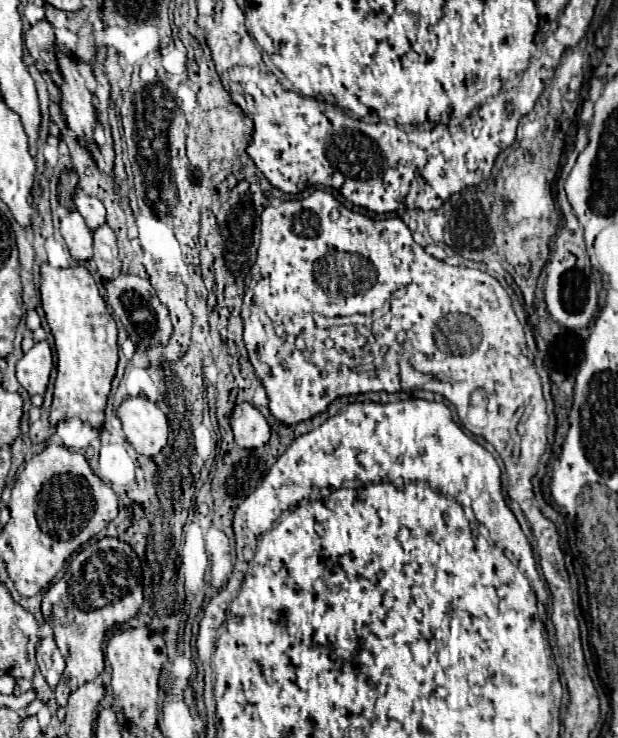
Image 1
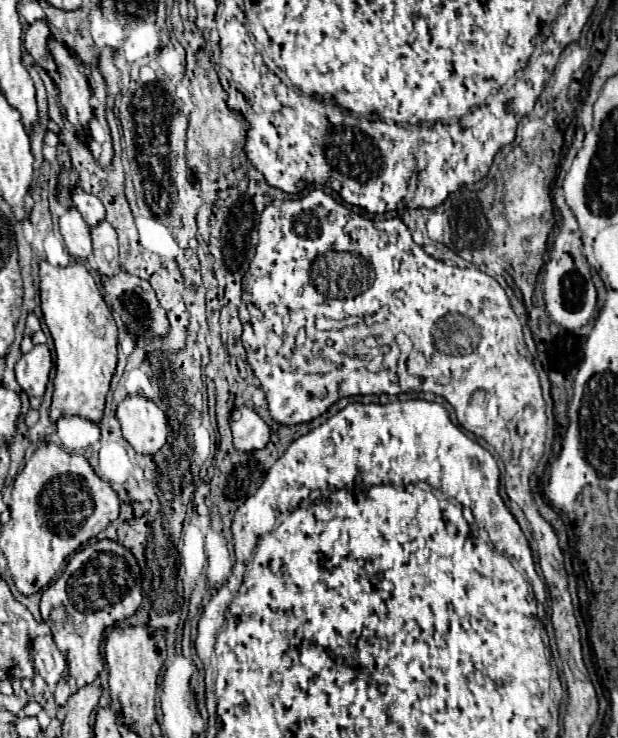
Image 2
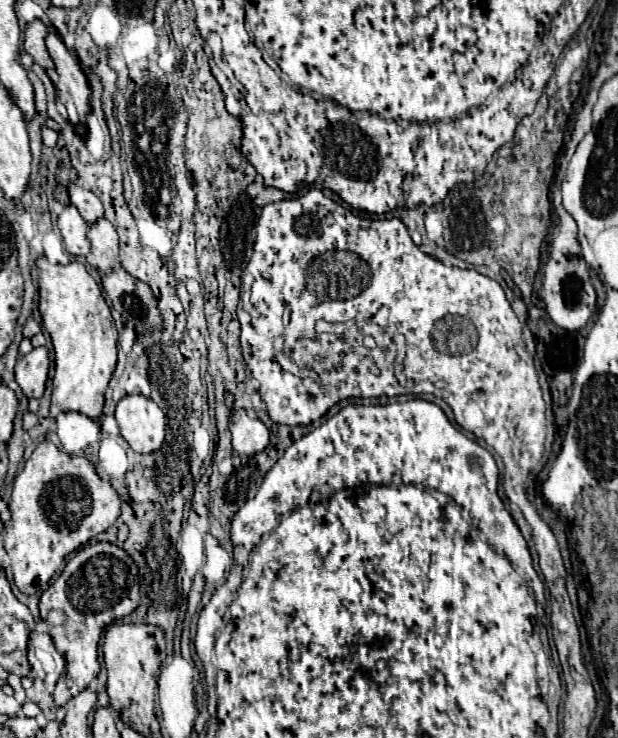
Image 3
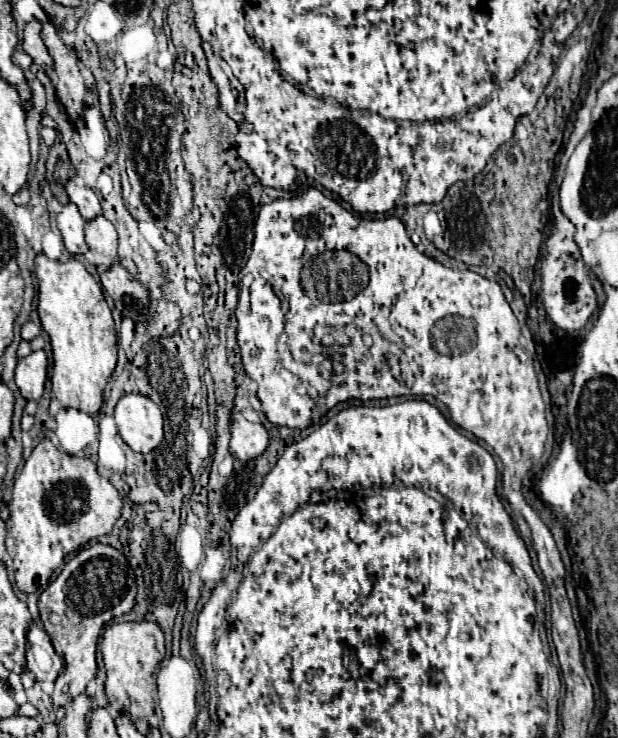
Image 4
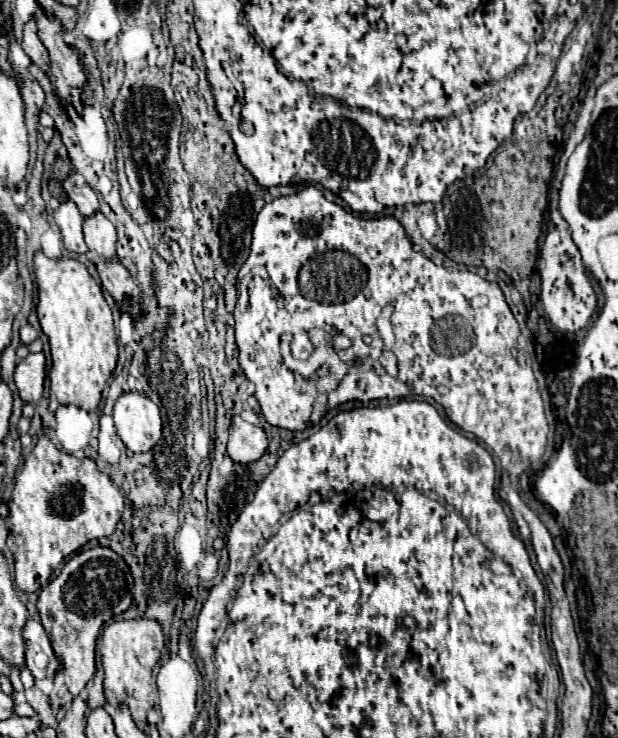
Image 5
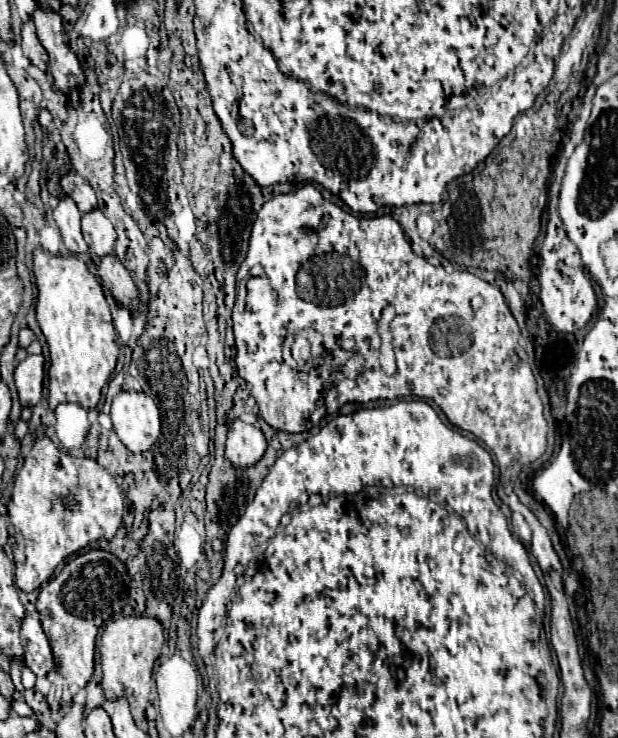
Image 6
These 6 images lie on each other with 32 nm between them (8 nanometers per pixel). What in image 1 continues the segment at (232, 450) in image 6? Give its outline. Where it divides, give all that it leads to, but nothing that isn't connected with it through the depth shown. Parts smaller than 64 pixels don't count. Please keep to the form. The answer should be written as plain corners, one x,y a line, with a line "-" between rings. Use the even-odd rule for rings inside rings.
250,402
236,404
230,414
234,440
240,448
260,448
270,438
270,426
266,418

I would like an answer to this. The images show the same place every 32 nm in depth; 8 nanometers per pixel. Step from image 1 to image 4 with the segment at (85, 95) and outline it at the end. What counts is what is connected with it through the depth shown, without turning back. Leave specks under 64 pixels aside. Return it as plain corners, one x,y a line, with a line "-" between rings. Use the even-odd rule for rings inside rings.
42,22
42,26
44,26
42,40
54,60
54,70
58,74
58,84
56,84
58,100
66,106
66,112
70,114
72,120
82,118
86,110
88,88
80,72
78,54
62,42
60,30
54,22

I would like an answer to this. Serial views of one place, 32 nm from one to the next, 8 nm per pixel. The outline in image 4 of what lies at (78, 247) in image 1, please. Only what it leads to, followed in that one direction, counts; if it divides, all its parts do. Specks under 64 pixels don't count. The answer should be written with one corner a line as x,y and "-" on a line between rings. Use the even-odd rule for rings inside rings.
66,204
62,208
62,212
56,216
56,224
58,224
58,230
62,232
62,238
64,238
64,244
66,244
66,250
70,254
86,254
88,252
88,244
84,240
84,218
80,216
76,204

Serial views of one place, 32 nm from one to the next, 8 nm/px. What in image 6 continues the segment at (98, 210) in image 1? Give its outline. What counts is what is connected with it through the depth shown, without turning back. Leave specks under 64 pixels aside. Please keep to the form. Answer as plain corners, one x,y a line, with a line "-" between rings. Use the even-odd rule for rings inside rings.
70,172
70,174
64,174
62,180
60,180
64,192
76,202
78,210
80,212
92,212
94,208
98,208
98,202
96,202
96,194
92,190
92,186
78,174
78,172

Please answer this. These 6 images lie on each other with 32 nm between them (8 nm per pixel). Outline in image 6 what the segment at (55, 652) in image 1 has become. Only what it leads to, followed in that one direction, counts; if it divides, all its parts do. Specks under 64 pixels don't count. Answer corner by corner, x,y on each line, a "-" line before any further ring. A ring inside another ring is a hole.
26,616
20,638
24,644
24,664
36,674
36,678
44,678
56,664
52,658
52,650
48,644
48,638
40,626
40,620
36,616

